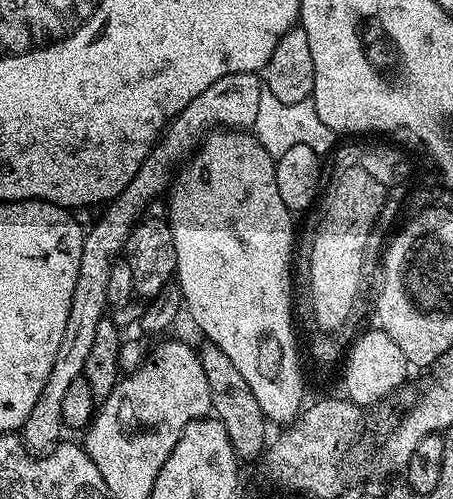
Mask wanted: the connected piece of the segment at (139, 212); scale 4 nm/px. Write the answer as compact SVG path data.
M260 73L222 75L218 83L210 83L210 87L202 91L202 95L198 95L177 117L169 121L168 128L160 134L151 155L142 163L142 167L138 167L138 175L130 179L128 186L115 199L103 206L104 214L93 223L92 229L90 225L85 232L82 263L78 267L78 283L74 283L74 299L70 299L70 315L66 319L62 344L58 347L58 355L54 355L50 379L46 379L46 387L42 387L42 395L38 395L38 403L34 403L22 430L22 440L28 446L29 453L33 455L51 453L61 444L60 432L65 432L66 429L62 419L62 403L66 390L74 383L74 379L84 375L86 359L94 348L94 334L98 323L109 308L106 283L110 280L110 267L112 262L124 253L124 245L128 242L132 228L144 216L149 204L159 198L156 196L169 188L174 170L193 156L194 150L203 142L210 127L244 131L255 126L258 119L258 103L265 92Z

